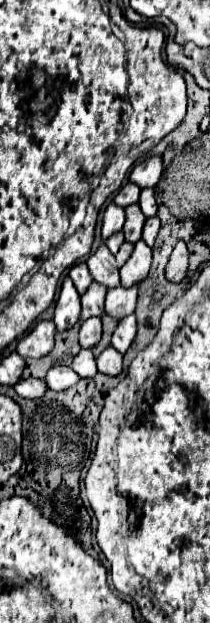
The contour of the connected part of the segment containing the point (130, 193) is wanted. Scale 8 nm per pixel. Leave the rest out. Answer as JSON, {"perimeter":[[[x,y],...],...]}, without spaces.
{"perimeter":[[[127,182],[127,184],[119,190],[119,194],[115,196],[113,202],[115,202],[117,206],[121,206],[121,208],[127,208],[127,206],[131,206],[131,204],[135,204],[135,202],[139,200],[139,192],[141,192],[141,190],[139,190],[135,184],[129,184],[129,182]]]}

